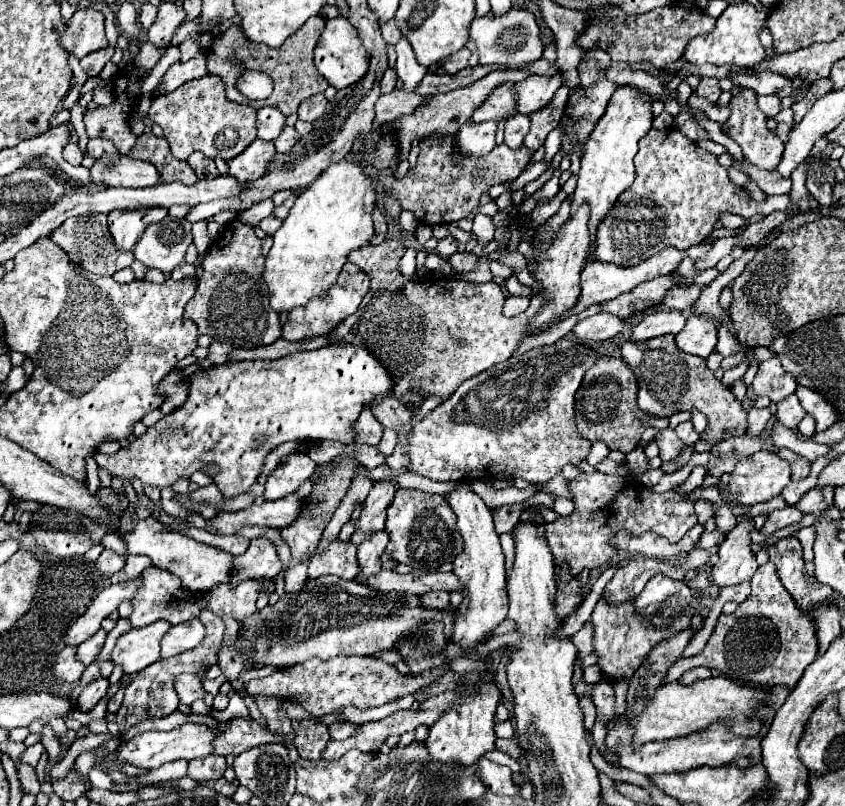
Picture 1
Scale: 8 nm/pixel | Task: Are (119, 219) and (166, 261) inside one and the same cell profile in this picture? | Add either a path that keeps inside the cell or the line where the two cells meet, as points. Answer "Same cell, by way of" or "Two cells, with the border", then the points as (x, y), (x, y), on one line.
Two cells, with the border (132, 251), (133, 246), (137, 244), (137, 242), (141, 239), (141, 236), (145, 233), (145, 230), (151, 224), (160, 222), (168, 216)

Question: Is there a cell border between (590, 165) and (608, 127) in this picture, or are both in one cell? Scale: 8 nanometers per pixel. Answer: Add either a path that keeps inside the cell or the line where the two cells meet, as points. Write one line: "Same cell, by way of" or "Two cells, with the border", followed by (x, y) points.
Same cell, by way of (595, 159)

